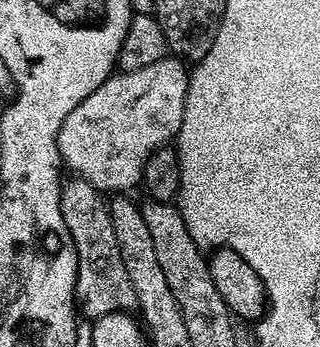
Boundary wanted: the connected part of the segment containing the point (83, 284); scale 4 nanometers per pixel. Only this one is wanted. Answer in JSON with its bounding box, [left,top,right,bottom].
[61,179,136,319]

